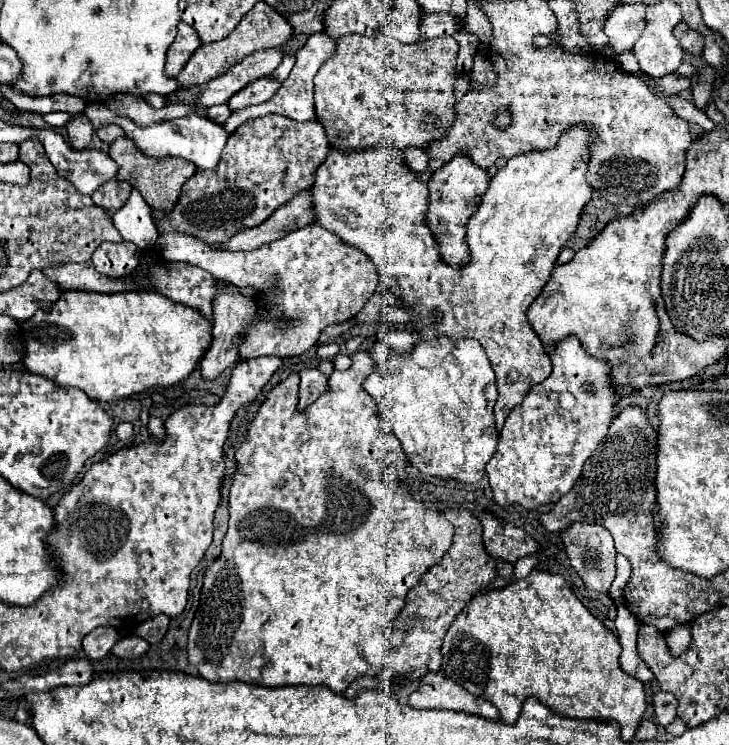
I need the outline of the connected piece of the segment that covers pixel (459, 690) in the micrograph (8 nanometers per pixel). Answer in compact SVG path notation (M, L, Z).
M431 672L421 678L417 692L409 696L413 708L437 708L437 710L457 710L477 714L489 720L499 720L499 712L487 700L473 696L463 686L447 678L443 672Z

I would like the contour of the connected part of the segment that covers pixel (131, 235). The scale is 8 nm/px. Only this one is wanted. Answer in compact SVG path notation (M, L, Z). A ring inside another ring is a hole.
M131 188L127 202L113 214L113 222L119 234L139 249L152 248L159 236L149 210L151 208L147 202L143 202L143 196Z

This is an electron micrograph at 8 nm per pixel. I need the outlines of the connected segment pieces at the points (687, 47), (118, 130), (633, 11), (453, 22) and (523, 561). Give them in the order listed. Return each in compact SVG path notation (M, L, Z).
M679 22L679 26L675 26L675 38L679 38L683 50L687 54L693 54L693 56L701 56L703 52L703 38L691 30L685 22Z
M111 124L101 126L101 128L97 128L95 132L97 132L97 136L99 136L101 142L113 142L115 138L123 136L123 128L121 128L121 126L111 126Z
M619 4L609 10L605 18L605 34L609 38L613 54L629 52L635 44L635 38L643 34L645 22L645 4Z
M425 14L419 32L423 40L453 36L457 32L457 18L451 14Z
M525 556L525 558L519 558L517 562L515 562L515 578L525 578L529 572L531 572L531 568L535 568L537 566L537 558L535 556Z

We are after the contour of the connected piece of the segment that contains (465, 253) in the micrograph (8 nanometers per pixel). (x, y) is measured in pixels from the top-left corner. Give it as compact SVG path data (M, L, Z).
M455 154L445 166L433 172L429 180L429 210L427 210L427 220L429 228L435 234L435 240L439 242L441 248L441 258L449 266L461 268L469 262L469 246L467 246L467 222L471 220L471 214L479 208L481 196L487 192L489 184L489 174L487 170L479 170L467 154Z

